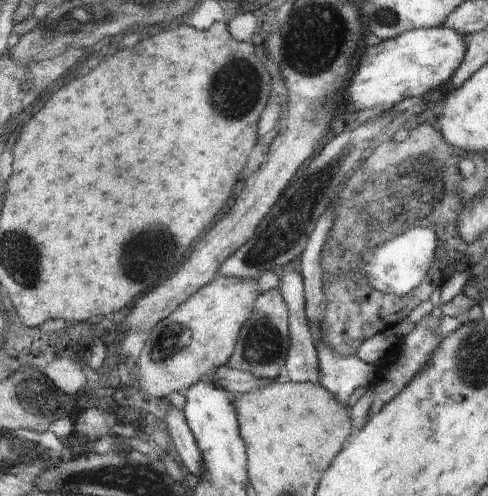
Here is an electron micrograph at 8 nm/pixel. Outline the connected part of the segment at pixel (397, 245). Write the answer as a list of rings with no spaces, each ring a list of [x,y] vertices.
[[[414,227],[370,250],[362,258],[362,274],[368,284],[380,292],[404,296],[425,278],[437,255],[437,234],[430,227]]]

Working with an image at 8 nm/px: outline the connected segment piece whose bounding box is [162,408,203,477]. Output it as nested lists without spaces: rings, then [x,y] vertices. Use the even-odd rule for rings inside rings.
[[[175,408],[166,409],[166,412],[166,420],[162,425],[170,436],[172,452],[180,464],[184,464],[194,476],[200,477],[203,473],[202,453],[187,425],[183,411]]]

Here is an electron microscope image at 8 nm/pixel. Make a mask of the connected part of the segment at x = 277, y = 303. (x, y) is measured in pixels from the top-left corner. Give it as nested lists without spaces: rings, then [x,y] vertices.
[[[278,289],[261,292],[253,302],[253,309],[248,320],[240,327],[233,353],[230,355],[226,364],[230,368],[245,370],[263,379],[275,380],[278,372],[284,368],[289,349],[289,332],[289,312],[281,292]]]

